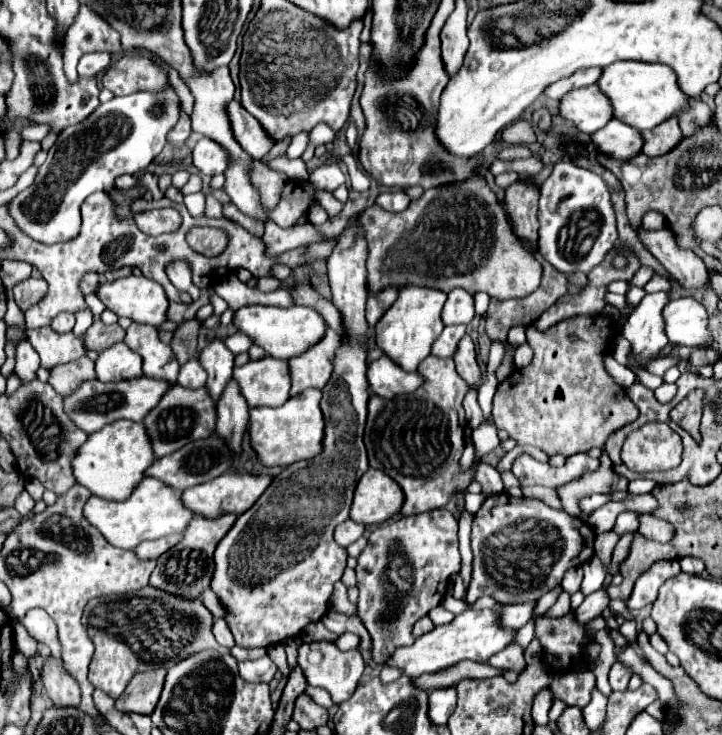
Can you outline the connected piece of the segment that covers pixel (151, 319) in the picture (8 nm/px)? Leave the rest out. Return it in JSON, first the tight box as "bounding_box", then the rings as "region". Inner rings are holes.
{"bounding_box":[96,277,168,325],"region":[[[122,277],[104,281],[96,289],[98,299],[118,317],[130,317],[136,323],[160,325],[166,321],[168,299],[164,289],[146,277]]]}

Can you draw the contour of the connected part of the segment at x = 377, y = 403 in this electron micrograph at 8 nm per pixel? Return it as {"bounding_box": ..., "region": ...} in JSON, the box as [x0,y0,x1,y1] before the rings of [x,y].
{"bounding_box":[364,355,472,517],"region":[[[430,355],[420,363],[418,375],[424,383],[410,395],[394,399],[370,397],[364,433],[370,467],[386,471],[404,491],[404,505],[400,509],[404,517],[448,505],[472,481],[472,471],[460,469],[466,427],[462,399],[470,387],[462,383],[452,359]]]}

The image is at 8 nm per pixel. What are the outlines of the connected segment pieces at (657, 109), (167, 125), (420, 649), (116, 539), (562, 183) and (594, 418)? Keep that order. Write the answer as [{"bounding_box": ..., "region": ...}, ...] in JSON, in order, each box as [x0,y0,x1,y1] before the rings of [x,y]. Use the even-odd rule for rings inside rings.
[{"bounding_box":[596,61,688,131],"region":[[[614,61],[612,65],[602,69],[602,75],[596,85],[610,99],[614,119],[618,119],[638,131],[646,131],[650,127],[656,127],[666,117],[676,115],[680,109],[686,109],[688,97],[680,91],[674,71],[666,65],[660,65],[660,63]]]},{"bounding_box":[8,87,178,245],"region":[[[172,87],[160,95],[144,91],[102,103],[90,119],[66,127],[58,135],[34,183],[8,201],[8,215],[34,241],[52,245],[74,239],[80,233],[78,209],[82,201],[96,191],[110,191],[118,175],[146,169],[166,145],[166,135],[176,121],[178,95]]]},{"bounding_box":[386,609,514,679],"region":[[[468,609],[460,615],[456,615],[454,621],[450,621],[446,625],[438,625],[432,631],[420,635],[412,645],[398,647],[394,651],[394,655],[386,661],[386,665],[392,669],[400,669],[402,675],[406,675],[410,679],[416,679],[424,673],[444,671],[464,659],[488,661],[494,653],[502,651],[512,641],[512,637],[514,637],[514,631],[498,627],[498,619],[492,609],[486,609],[486,611]]]},{"bounding_box":[84,479,194,549],"region":[[[144,479],[134,487],[134,493],[126,501],[106,501],[98,497],[90,497],[84,505],[84,517],[88,519],[90,525],[100,529],[100,533],[120,549],[134,549],[138,543],[148,541],[148,539],[160,539],[166,535],[182,533],[186,529],[186,523],[194,517],[190,509],[186,509],[180,503],[180,493],[164,487],[158,479]]]},{"bounding_box":[538,161,618,275],"region":[[[568,161],[556,163],[552,175],[542,183],[538,221],[540,255],[564,275],[592,271],[598,263],[604,261],[606,253],[614,249],[618,239],[616,215],[608,185],[600,175]]]},{"bounding_box":[492,315,638,455],"region":[[[602,315],[596,317],[574,317],[558,323],[558,327],[550,327],[546,331],[540,331],[534,325],[526,327],[526,341],[534,349],[534,359],[528,367],[514,371],[498,385],[498,391],[494,395],[492,405],[492,419],[498,429],[506,429],[512,439],[518,441],[518,445],[536,445],[548,455],[576,455],[584,453],[592,447],[602,447],[606,441],[606,435],[610,431],[616,431],[618,427],[634,421],[638,417],[638,409],[630,399],[626,399],[626,391],[618,387],[612,377],[606,373],[602,363],[602,349],[610,347],[612,339],[618,335],[618,327],[612,319],[606,319]],[[576,333],[576,341],[570,339],[570,335]]]}]

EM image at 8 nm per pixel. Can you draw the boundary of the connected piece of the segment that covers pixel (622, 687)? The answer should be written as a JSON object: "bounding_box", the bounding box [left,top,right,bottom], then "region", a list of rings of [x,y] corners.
{"bounding_box":[610,663,632,691],"region":[[[614,663],[610,669],[610,685],[614,691],[626,691],[626,685],[630,681],[632,673],[628,667],[624,667],[622,663]]]}

